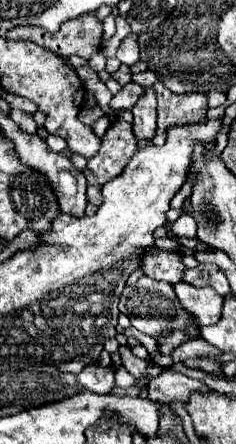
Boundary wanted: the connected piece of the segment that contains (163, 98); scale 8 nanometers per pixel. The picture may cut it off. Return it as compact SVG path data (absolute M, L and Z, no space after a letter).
M156 82L154 88L158 96L158 126L154 144L164 144L168 128L200 122L206 116L206 94L174 94L162 82Z

